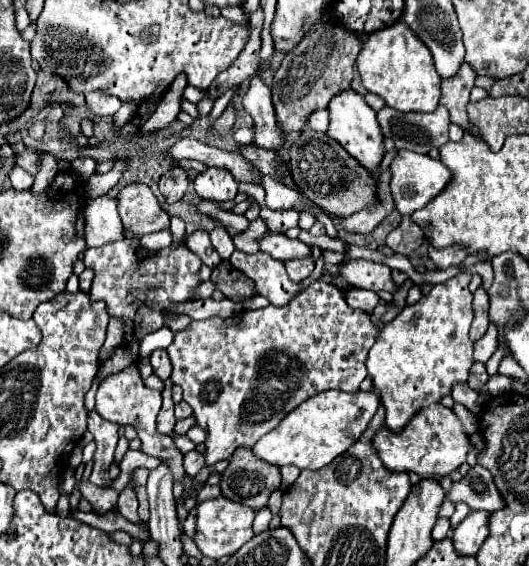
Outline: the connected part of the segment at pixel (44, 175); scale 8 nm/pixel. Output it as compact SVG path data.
M37 150L42 158L42 166L38 174L35 176L34 183L31 187L32 193L40 193L45 191L49 186L49 183L53 180L55 175L59 172L57 160L54 156L48 152Z

